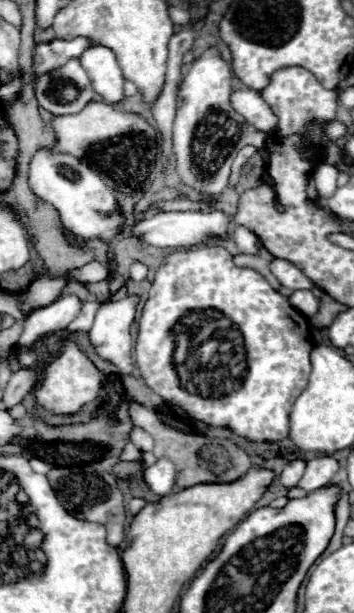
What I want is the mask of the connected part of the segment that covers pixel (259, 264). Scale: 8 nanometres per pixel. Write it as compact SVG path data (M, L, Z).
M262 248L258 254L238 254L238 256L234 256L234 264L236 264L236 266L256 270L258 274L262 274L262 276L270 282L270 286L272 286L276 292L282 292L280 282L278 282L276 276L270 272L270 262L272 262L272 260L274 260L274 256L272 256L268 250L264 250L264 248Z

